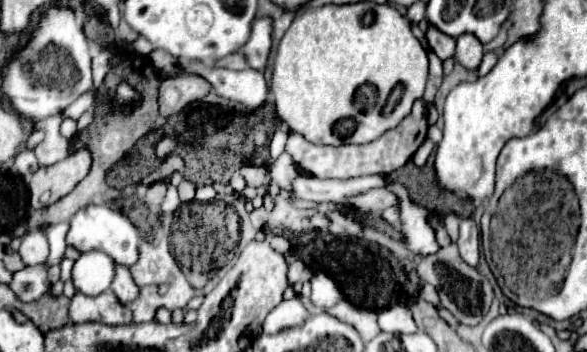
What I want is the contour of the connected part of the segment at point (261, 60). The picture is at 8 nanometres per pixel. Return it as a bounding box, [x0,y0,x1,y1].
[241,17,273,71]

